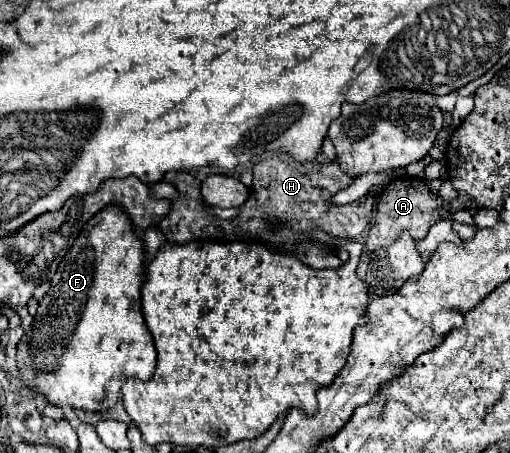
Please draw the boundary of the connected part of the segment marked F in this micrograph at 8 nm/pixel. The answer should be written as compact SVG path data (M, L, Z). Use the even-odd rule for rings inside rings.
M104 208L102 212L98 212L98 216L94 216L94 218L90 218L86 222L86 228L82 228L78 240L74 242L74 246L70 248L70 252L64 256L62 264L58 266L58 270L56 270L56 274L52 278L50 290L38 302L38 312L34 316L32 326L24 332L24 336L18 342L16 362L18 362L18 370L20 370L20 380L22 380L22 384L28 390L44 394L48 404L54 404L54 406L72 406L72 408L80 408L80 410L86 410L86 412L106 412L106 410L110 410L118 402L120 388L122 388L126 378L136 376L140 380L144 380L144 382L152 378L152 374L156 370L156 348L154 348L150 330L146 328L146 322L144 322L144 316L142 316L142 308L140 308L140 288L144 284L144 266L142 266L142 262L144 262L142 240L136 236L128 216L122 210L118 210L118 208Z

